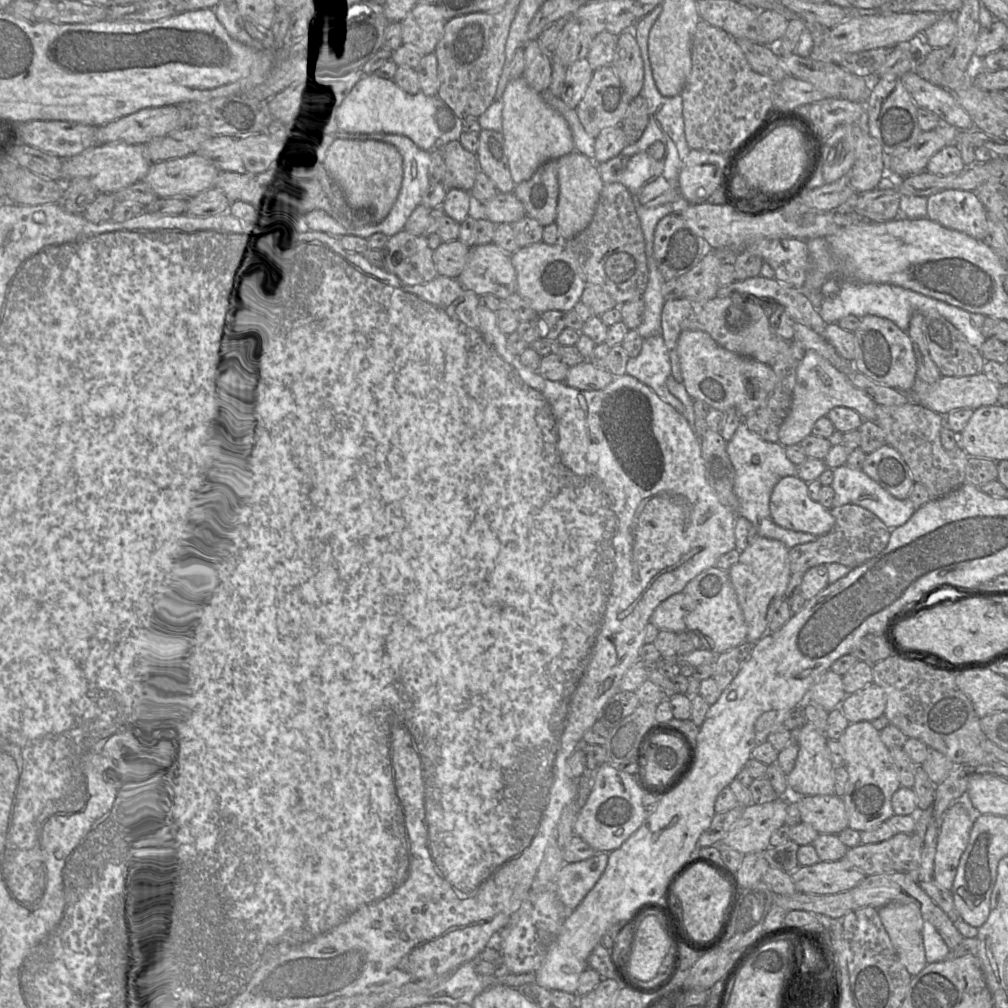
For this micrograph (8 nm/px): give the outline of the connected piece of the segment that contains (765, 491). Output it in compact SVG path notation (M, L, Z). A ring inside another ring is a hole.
M742 422L731 440L727 442L726 451L735 470L733 489L739 501L738 515L745 517L753 524L758 536L779 540L789 549L817 539L817 536L810 533L782 528L771 517L770 497L775 485L786 476L797 475L798 471L798 466L787 458L784 446L779 442L763 440Z

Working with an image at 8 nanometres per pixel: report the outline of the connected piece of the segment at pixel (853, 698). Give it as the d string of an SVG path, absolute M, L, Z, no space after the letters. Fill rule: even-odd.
M871 683L863 689L847 695L841 702L841 705L834 709L839 709L850 723L856 723L861 721L872 722L873 720L884 715L885 708L886 695L883 689L875 683Z

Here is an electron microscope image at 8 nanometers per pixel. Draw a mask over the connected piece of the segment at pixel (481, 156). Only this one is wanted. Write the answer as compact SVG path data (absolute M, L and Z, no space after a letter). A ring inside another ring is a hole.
M482 129L478 134L478 149L475 153L479 171L484 172L495 184L498 192L512 193L512 179L501 132Z

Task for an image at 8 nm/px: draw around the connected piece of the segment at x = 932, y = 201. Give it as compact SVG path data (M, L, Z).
M944 189L927 197L927 217L940 225L984 240L987 211L974 191Z

